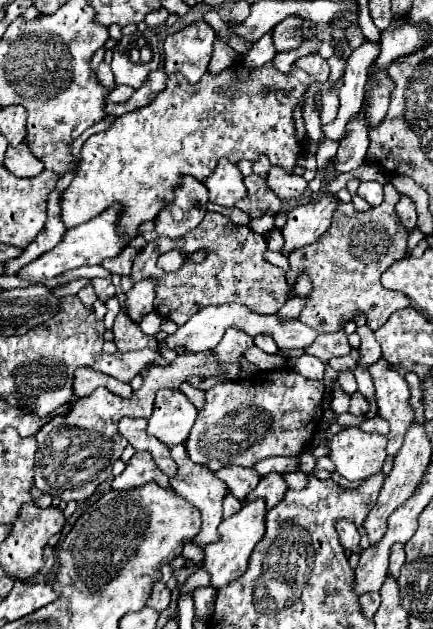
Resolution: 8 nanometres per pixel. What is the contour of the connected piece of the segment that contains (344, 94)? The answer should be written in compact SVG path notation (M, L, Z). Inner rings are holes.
M367 42L359 46L357 50L351 52L347 60L347 68L343 74L343 86L337 90L339 96L339 110L337 116L331 124L323 126L323 134L331 140L343 140L345 138L345 128L357 112L363 108L363 98L365 98L365 82L367 82L367 70L373 64L381 50L381 44Z

